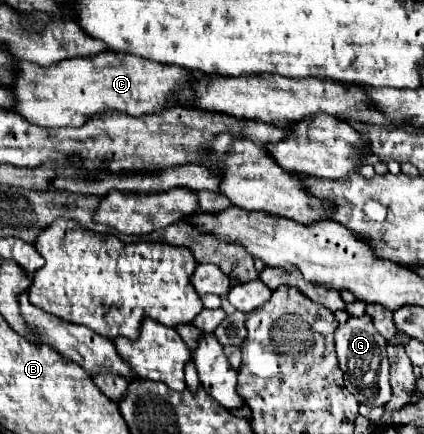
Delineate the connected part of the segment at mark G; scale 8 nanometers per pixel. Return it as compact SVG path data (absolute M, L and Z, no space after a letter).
M351 316L335 332L335 350L337 350L339 366L345 374L345 386L349 392L355 394L359 404L385 406L391 400L389 362L387 362L385 346L387 340L373 328L373 320L369 320L369 316L361 316L361 318Z

